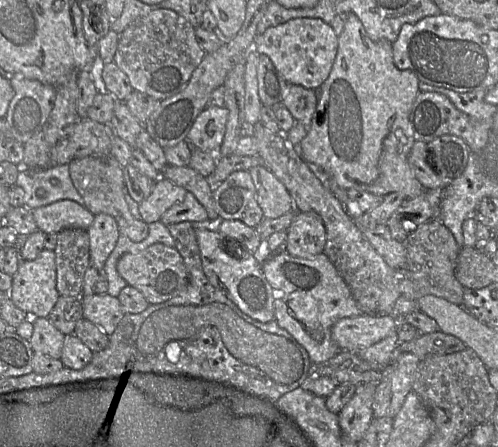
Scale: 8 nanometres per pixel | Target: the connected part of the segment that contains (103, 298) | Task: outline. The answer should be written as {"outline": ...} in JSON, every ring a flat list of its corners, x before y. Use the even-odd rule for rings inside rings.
{"outline":[[108,293,81,297,81,303,83,318,100,327,108,336,125,314,119,299]]}

